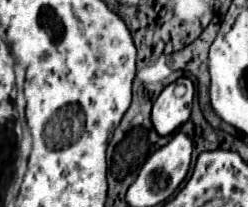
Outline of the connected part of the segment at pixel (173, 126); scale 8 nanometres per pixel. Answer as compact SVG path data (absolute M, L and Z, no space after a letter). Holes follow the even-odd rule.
M179 78L177 82L169 84L159 98L153 104L153 126L161 136L169 136L175 134L187 120L191 114L191 102L193 102L193 82L189 78ZM183 84L187 86L187 92L183 96L175 96L175 88Z

